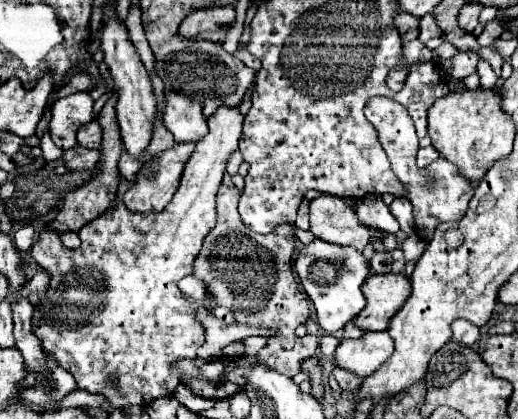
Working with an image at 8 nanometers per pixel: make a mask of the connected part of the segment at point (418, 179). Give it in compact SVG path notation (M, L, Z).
M370 98L364 108L366 118L372 122L372 126L378 132L380 144L388 154L388 160L392 164L394 174L406 188L406 198L414 206L414 224L418 236L428 244L434 236L434 230L440 222L454 222L460 220L462 214L468 209L468 202L474 194L474 184L466 180L458 168L448 162L446 158L438 158L432 162L426 170L416 168L416 156L419 149L419 139L411 116L404 110L402 104L398 104L392 98Z

